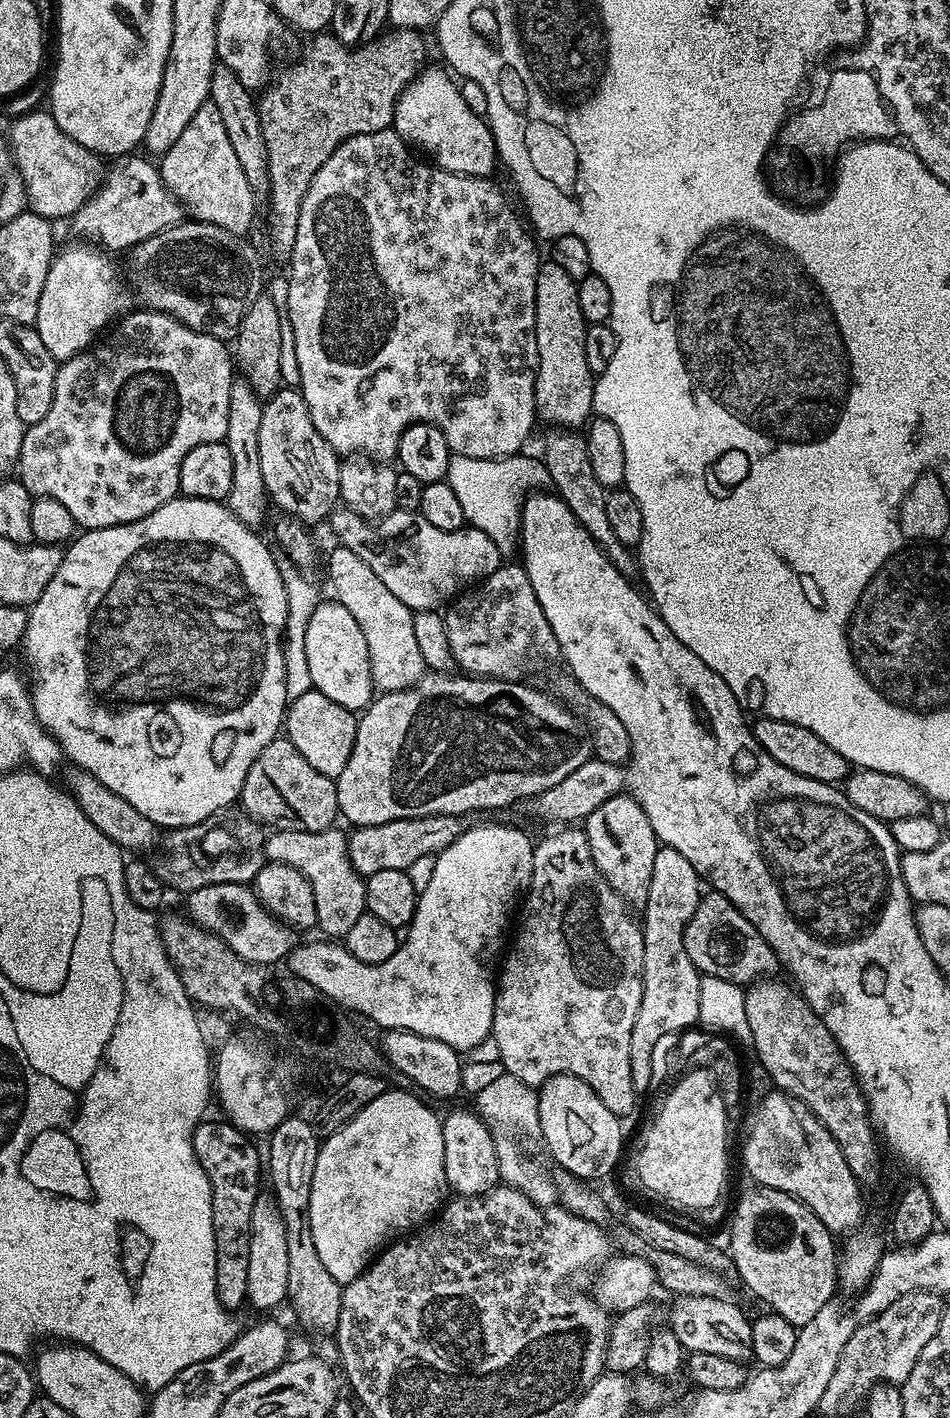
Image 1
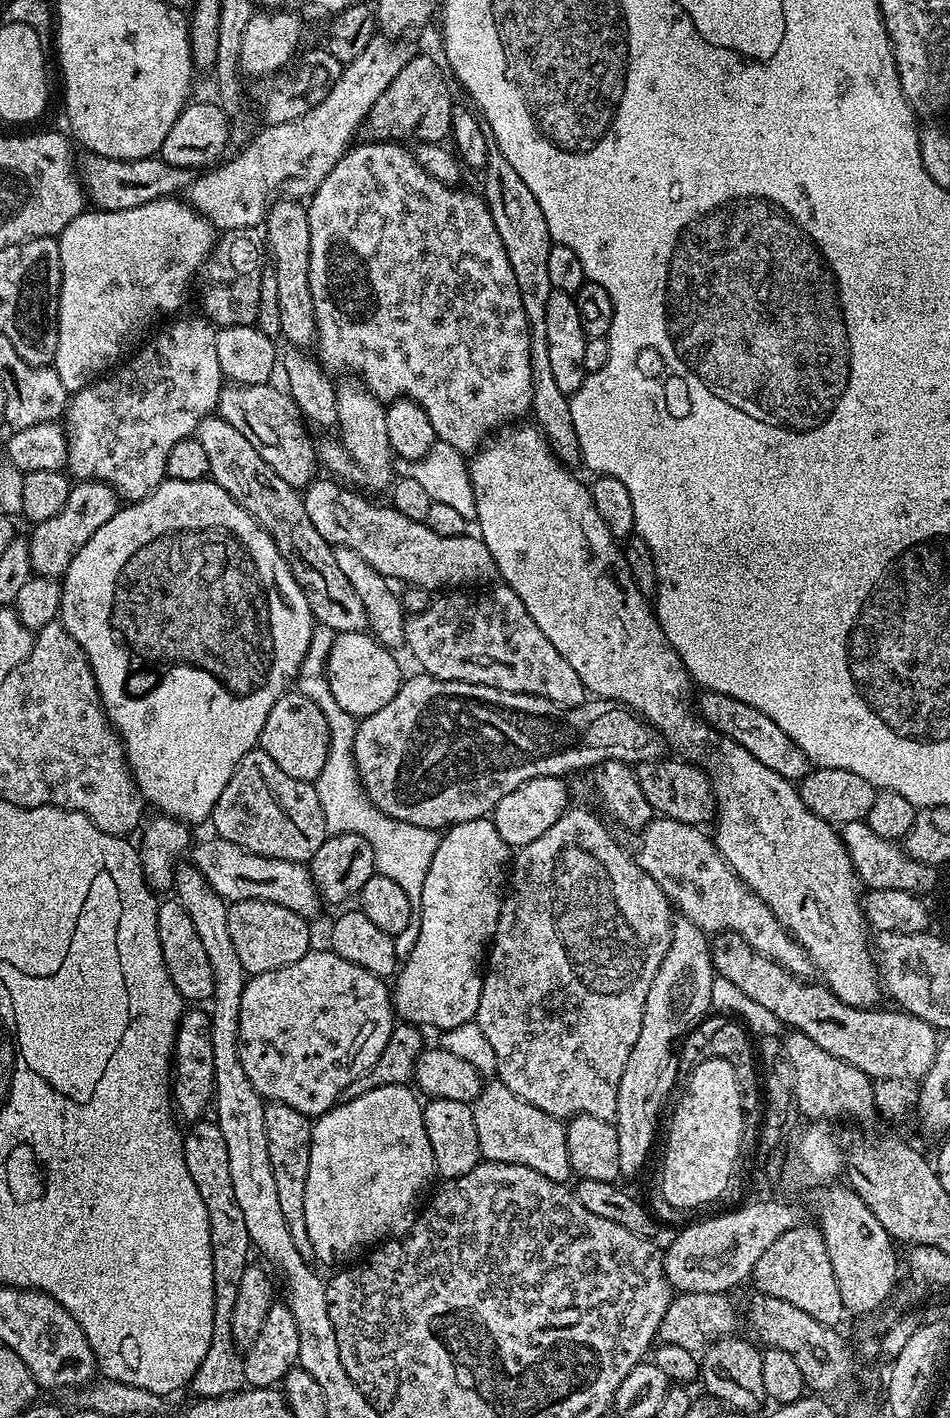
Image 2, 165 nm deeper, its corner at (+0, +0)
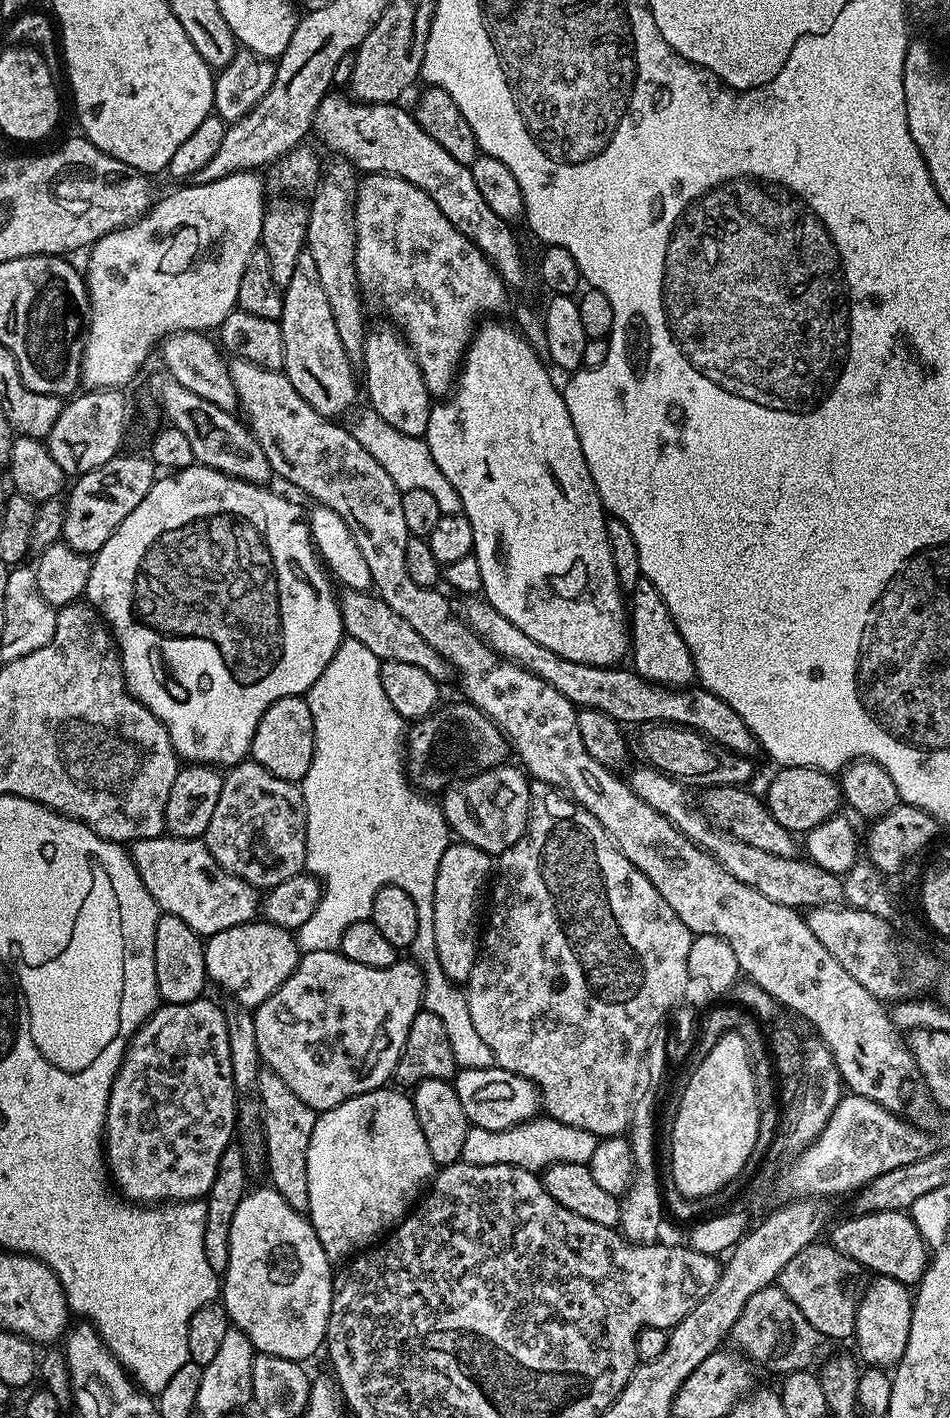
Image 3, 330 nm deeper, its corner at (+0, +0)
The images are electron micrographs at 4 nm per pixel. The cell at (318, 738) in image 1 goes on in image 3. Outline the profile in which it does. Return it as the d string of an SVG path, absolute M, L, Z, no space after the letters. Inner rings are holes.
M304 696L278 698L278 702L274 702L274 706L262 714L262 722L258 722L258 730L254 730L250 756L263 768L270 770L270 774L283 780L300 782L310 770L315 741L314 718L310 714L307 699Z

